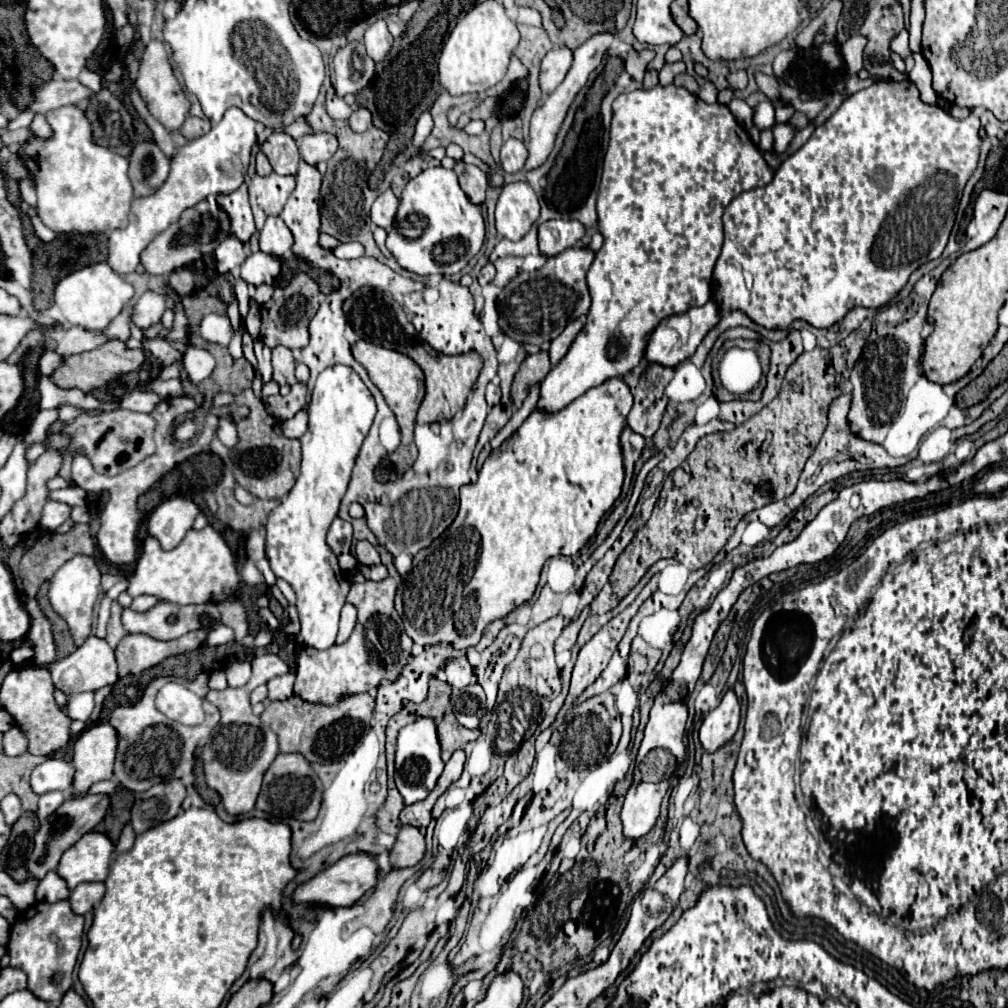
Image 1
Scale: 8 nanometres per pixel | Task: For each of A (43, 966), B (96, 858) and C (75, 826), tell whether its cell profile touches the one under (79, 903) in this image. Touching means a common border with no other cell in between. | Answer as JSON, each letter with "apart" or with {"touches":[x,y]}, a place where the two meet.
{"A":{"touches":[72,909]},"B":{"touches":[86,881]},"C":"apart"}

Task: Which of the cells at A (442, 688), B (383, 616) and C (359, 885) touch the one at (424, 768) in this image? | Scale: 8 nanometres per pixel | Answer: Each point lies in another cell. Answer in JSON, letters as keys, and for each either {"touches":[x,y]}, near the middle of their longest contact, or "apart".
{"A":{"touches":[428,717]},"B":"apart","C":"apart"}

